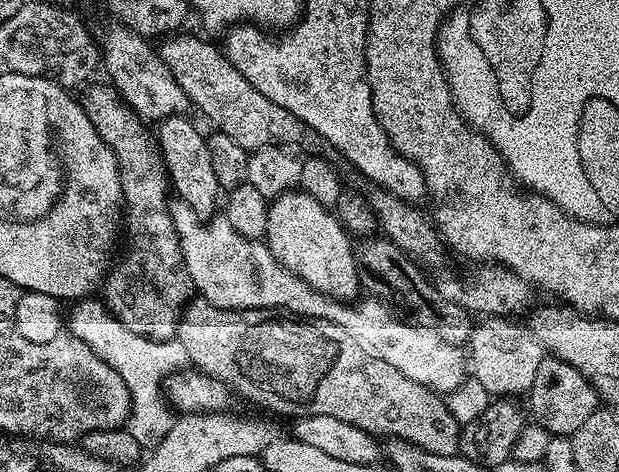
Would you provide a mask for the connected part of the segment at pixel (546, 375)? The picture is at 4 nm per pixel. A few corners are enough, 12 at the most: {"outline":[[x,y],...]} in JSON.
{"outline":[[542,359],[527,412],[550,436],[572,437],[599,407],[575,366]]}

